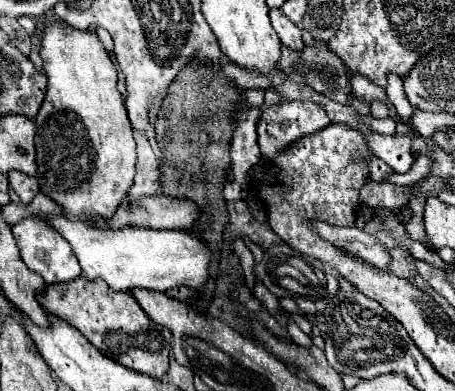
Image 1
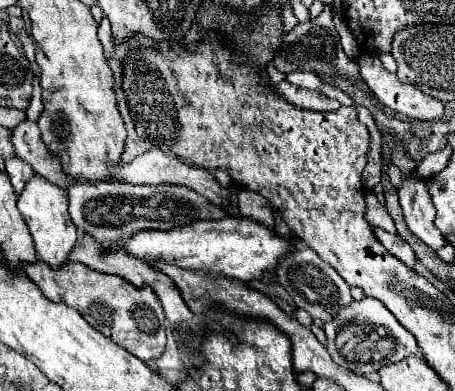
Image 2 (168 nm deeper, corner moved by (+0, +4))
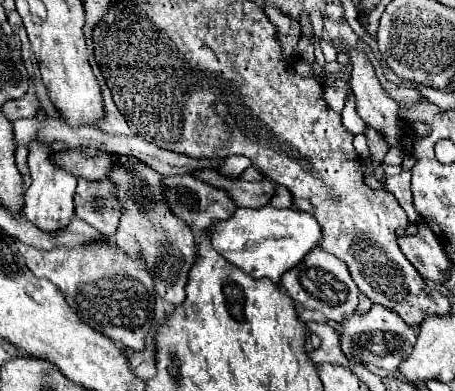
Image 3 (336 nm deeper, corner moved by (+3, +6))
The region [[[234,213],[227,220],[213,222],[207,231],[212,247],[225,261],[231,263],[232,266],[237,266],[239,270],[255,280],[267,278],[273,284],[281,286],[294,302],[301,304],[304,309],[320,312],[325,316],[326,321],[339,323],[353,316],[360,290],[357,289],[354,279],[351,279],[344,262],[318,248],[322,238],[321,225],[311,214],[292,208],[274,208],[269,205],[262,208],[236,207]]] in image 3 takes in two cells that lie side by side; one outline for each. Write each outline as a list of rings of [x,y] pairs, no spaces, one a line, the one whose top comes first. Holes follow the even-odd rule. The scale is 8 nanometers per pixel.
[[[236,207],[229,219],[213,222],[207,231],[214,250],[232,266],[237,266],[251,278],[267,278],[280,286],[282,274],[303,261],[303,258],[318,247],[322,238],[321,225],[311,214],[292,208]]]
[[[318,247],[311,250],[302,262],[282,274],[280,286],[302,308],[320,312],[326,321],[338,323],[353,316],[360,294],[344,262]]]

